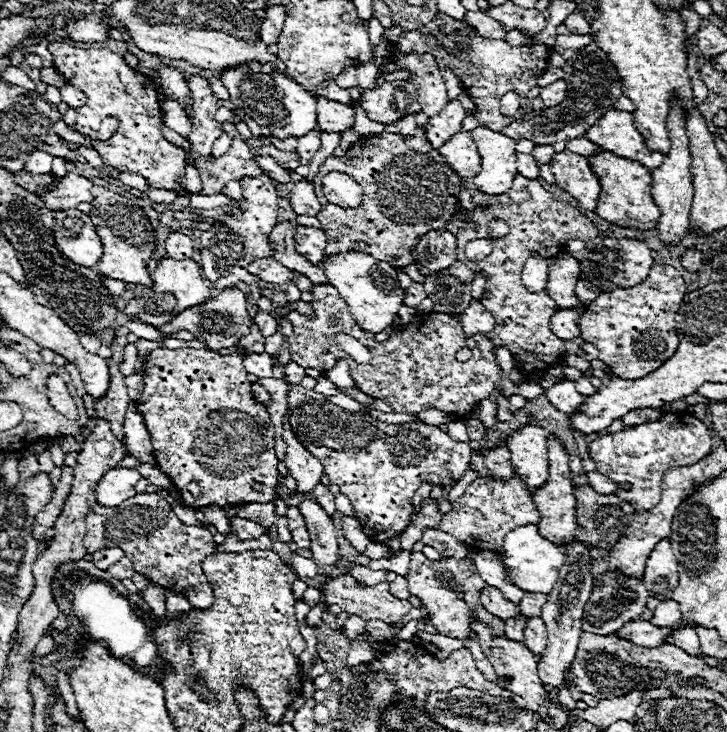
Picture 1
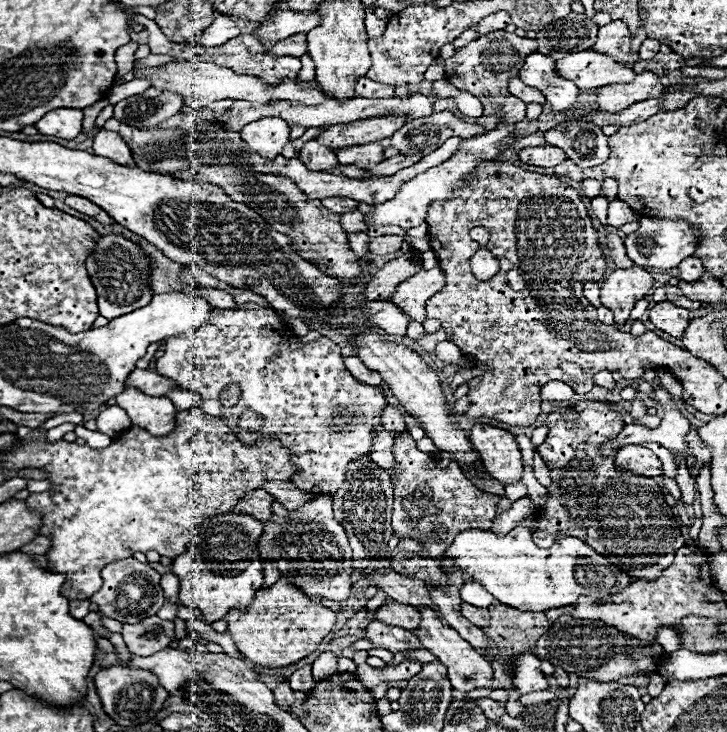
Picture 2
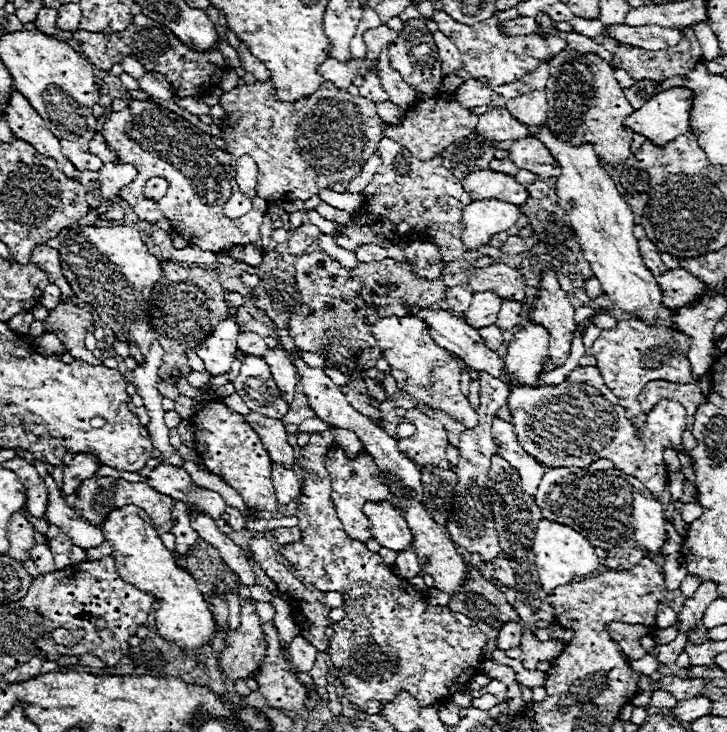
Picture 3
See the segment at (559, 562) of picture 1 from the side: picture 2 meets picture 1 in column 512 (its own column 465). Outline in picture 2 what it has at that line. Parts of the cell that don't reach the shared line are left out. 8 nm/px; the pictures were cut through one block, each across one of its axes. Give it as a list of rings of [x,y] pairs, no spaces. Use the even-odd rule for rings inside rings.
[[[514,528],[504,536],[490,530],[464,530],[454,538],[450,550],[446,550],[446,560],[450,560],[446,568],[454,566],[462,570],[464,582],[478,582],[496,600],[522,612],[546,612],[550,608],[570,606],[578,596],[614,596],[634,582],[634,578],[582,540],[562,536],[552,548],[538,548],[528,528]]]

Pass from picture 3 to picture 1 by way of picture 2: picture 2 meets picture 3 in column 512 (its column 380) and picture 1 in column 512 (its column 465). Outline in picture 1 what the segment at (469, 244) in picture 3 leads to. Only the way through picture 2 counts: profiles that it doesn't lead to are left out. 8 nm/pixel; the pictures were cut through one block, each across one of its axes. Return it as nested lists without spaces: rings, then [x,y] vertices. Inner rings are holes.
[[[478,126],[470,134],[482,160],[482,170],[474,178],[476,190],[490,196],[506,194],[516,176],[516,142],[486,126]]]

